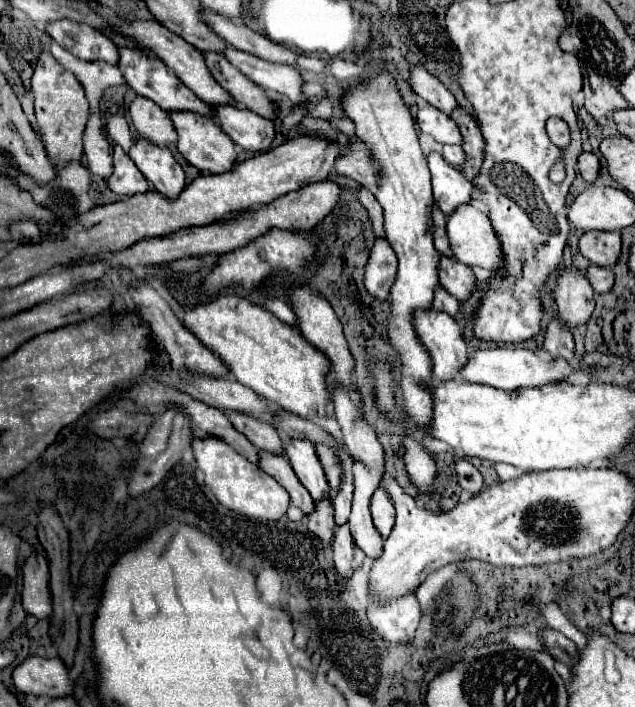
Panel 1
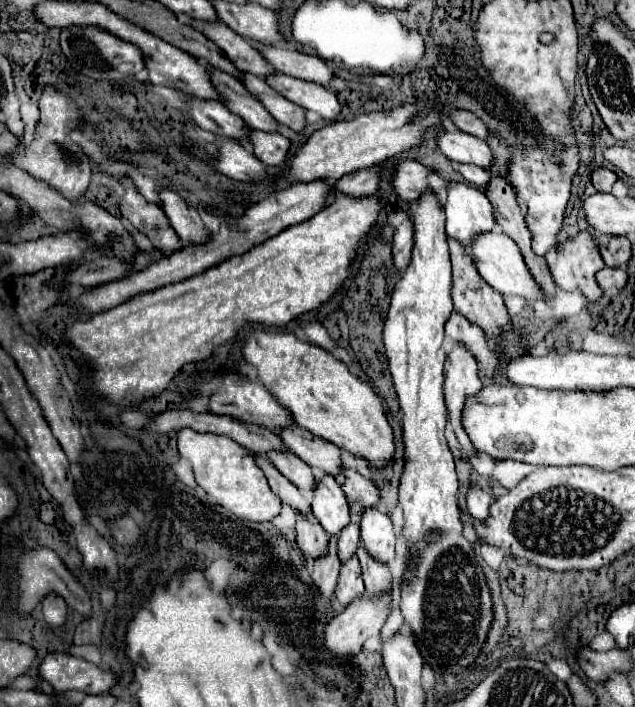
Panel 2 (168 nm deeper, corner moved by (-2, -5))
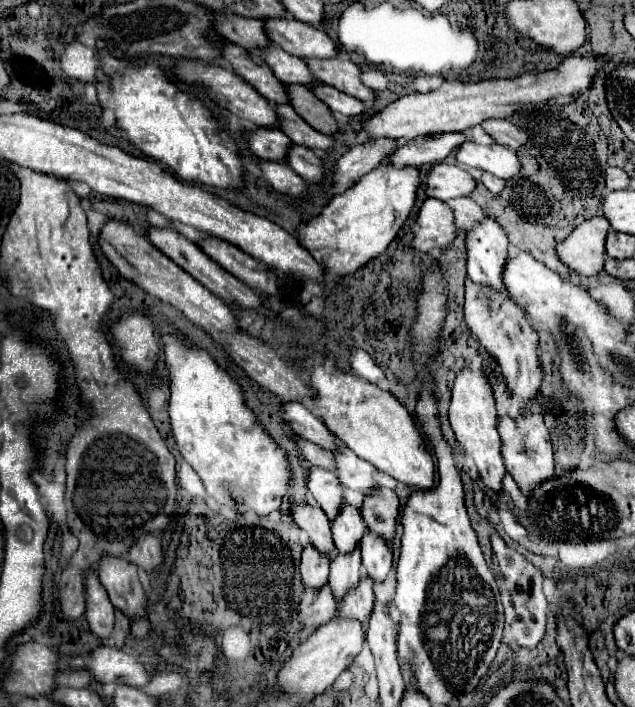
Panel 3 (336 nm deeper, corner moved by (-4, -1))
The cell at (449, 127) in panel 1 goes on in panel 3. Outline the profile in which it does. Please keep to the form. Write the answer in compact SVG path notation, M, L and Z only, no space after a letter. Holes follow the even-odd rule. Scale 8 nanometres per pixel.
M464 142L456 154L456 160L470 168L478 168L504 180L514 178L522 168L516 152L502 144L480 146L474 142Z

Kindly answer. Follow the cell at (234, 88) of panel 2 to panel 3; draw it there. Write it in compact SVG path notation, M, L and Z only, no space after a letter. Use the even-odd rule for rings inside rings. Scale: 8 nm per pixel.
M290 104L276 106L276 114L280 118L280 130L292 138L294 144L312 148L312 150L330 150L332 138L326 134L316 132L302 116L296 114L296 110Z

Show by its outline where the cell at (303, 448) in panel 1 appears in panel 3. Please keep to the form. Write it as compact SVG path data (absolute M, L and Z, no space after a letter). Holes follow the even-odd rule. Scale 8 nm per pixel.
M344 506L340 516L336 520L332 520L334 544L336 544L336 550L342 554L356 550L356 546L360 544L360 540L366 532L368 532L368 528L364 526L362 514L354 506Z

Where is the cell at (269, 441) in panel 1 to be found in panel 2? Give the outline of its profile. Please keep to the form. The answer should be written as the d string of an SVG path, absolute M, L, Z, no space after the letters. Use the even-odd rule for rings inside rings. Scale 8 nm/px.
M270 450L266 452L270 462L292 482L296 484L296 488L302 492L304 498L312 498L312 490L316 484L316 478L310 470L310 466L306 466L296 454L288 452L288 450Z

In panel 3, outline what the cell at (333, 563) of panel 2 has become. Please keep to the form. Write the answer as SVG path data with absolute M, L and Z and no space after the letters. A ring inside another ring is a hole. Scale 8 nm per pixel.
M324 586L322 590L310 590L302 594L300 604L298 604L298 618L300 626L304 630L316 630L322 624L328 624L336 614L336 600L330 592L330 586Z

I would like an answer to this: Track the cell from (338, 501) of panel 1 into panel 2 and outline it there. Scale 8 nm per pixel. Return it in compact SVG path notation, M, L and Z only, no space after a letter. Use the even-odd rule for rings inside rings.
M350 522L346 528L342 528L340 540L338 540L338 554L340 554L342 562L348 560L350 556L354 556L358 540L360 540L360 524L358 522Z

